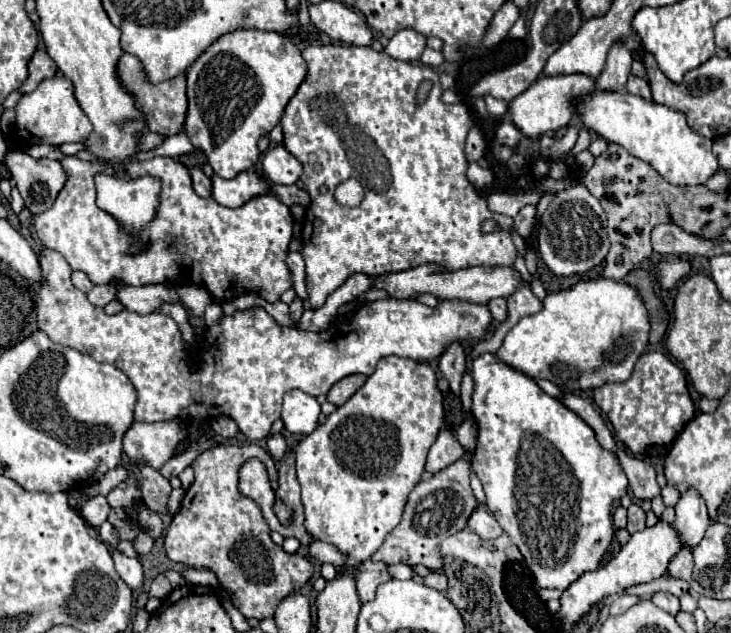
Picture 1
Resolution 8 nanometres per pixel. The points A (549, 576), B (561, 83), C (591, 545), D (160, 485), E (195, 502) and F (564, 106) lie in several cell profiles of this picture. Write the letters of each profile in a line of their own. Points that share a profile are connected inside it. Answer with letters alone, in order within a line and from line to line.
A C
B F
D
E

